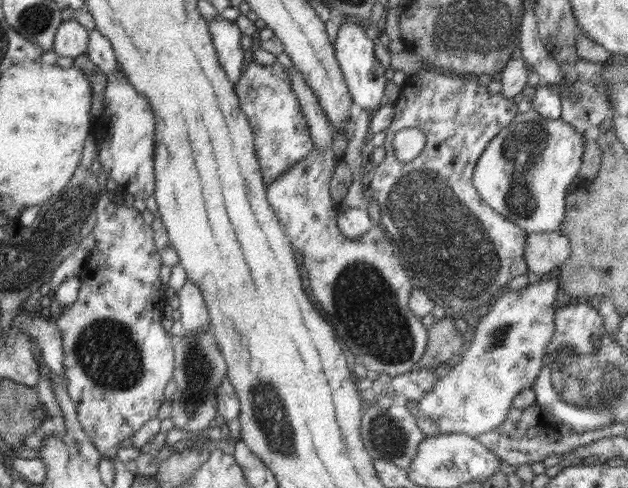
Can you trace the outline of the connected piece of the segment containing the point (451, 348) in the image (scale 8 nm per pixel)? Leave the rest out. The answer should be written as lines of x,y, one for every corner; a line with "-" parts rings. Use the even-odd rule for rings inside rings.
444,316
428,328
426,352
417,367
435,370
464,351
464,338
454,327
454,319

